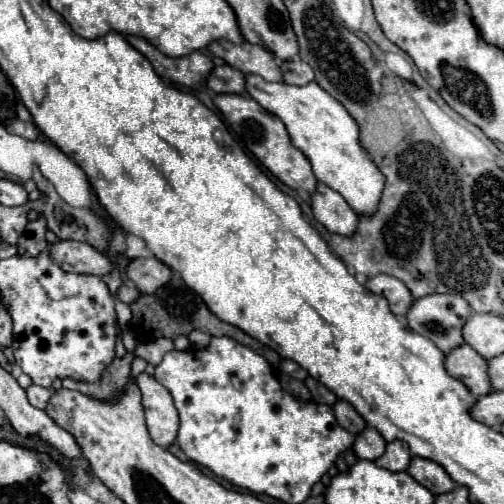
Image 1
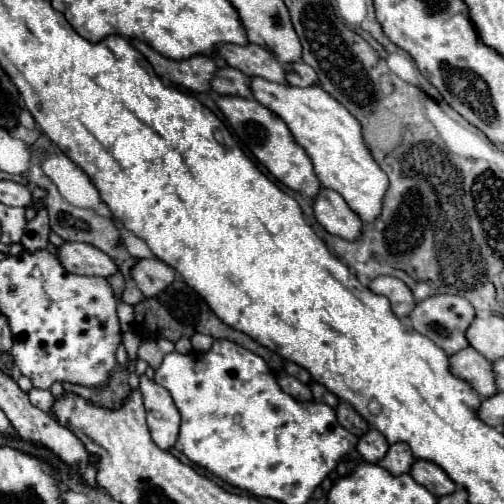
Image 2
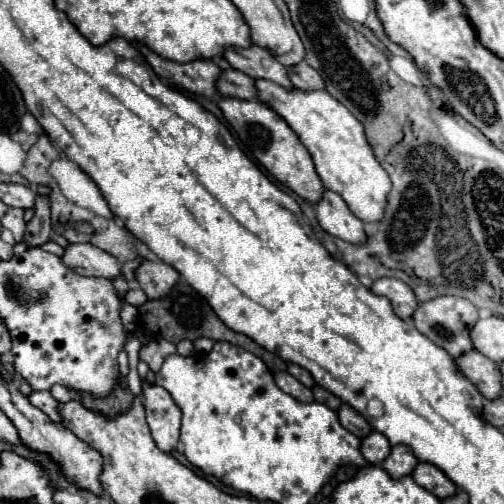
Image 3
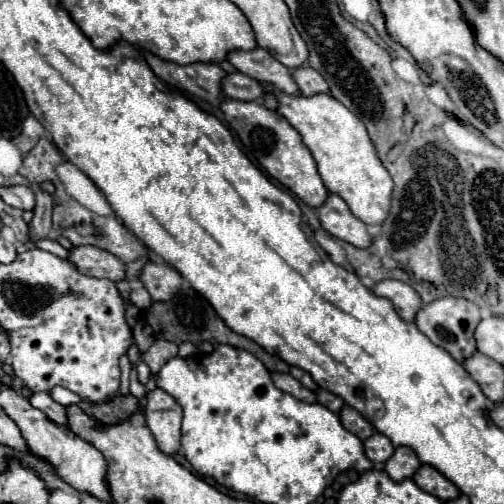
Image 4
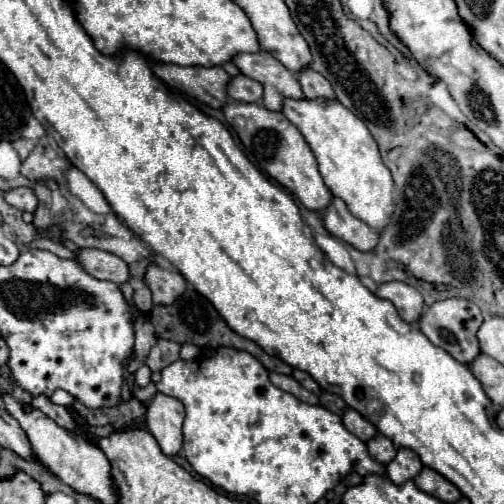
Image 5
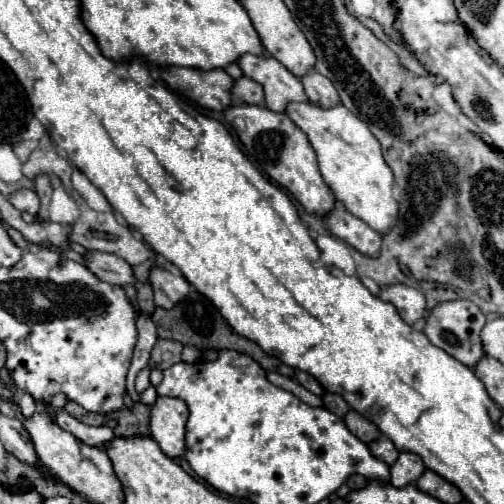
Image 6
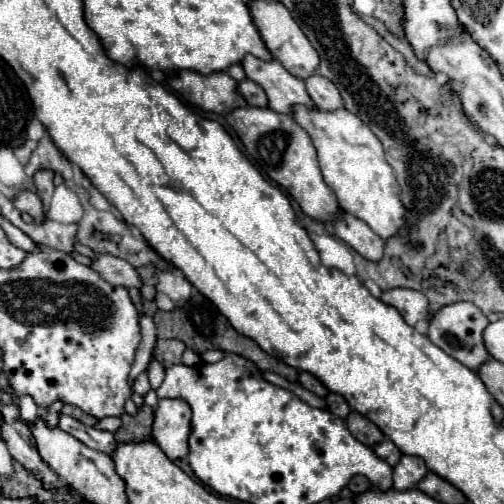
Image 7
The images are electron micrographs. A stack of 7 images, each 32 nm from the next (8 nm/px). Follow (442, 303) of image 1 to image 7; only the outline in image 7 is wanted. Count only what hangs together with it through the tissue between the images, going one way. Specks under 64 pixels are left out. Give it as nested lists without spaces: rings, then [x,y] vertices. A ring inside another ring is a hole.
[[[454,302],[454,304],[446,304],[430,318],[428,338],[438,348],[442,348],[448,356],[456,358],[470,370],[478,370],[478,366],[490,358],[486,352],[484,340],[482,340],[482,330],[486,326],[488,326],[488,318],[482,314],[482,310],[478,306],[474,306],[472,302]]]

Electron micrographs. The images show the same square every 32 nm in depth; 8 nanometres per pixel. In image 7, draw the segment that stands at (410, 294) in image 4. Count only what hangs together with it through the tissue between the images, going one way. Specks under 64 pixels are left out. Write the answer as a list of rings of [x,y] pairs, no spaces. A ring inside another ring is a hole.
[[[392,288],[382,292],[380,300],[394,306],[410,326],[414,326],[418,320],[428,318],[428,298],[412,288]]]

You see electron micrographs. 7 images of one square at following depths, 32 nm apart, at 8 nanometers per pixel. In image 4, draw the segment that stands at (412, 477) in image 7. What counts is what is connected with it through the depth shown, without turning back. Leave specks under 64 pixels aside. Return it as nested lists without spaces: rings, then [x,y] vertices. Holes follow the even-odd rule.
[[[398,446],[396,452],[392,454],[392,460],[388,460],[384,464],[384,470],[386,470],[386,474],[392,480],[398,482],[398,480],[414,476],[414,472],[418,470],[418,466],[420,466],[418,456],[408,446]]]

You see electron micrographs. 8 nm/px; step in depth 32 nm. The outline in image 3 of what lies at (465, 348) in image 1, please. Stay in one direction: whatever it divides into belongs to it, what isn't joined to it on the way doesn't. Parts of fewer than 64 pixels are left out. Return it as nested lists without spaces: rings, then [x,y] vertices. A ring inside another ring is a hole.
[[[478,350],[464,352],[464,356],[454,358],[456,368],[480,390],[480,394],[486,400],[492,400],[502,394],[500,388],[500,372],[496,368],[496,362],[480,354]]]

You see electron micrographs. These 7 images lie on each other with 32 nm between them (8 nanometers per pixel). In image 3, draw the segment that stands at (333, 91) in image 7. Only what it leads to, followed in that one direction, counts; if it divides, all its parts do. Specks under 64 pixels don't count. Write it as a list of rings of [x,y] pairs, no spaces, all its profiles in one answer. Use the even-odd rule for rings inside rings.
[[[300,62],[296,66],[290,66],[290,76],[288,78],[294,84],[294,88],[300,88],[300,90],[324,88],[324,82],[318,76],[318,72],[314,68],[310,68],[306,62]]]

